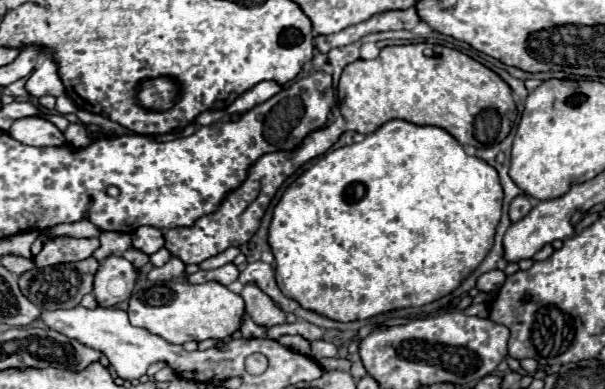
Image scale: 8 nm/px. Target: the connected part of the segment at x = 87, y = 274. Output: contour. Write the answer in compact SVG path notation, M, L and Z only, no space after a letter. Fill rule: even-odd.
M94 256L74 262L74 264L56 264L46 268L32 268L18 278L22 294L36 304L40 310L58 310L58 308L76 308L80 300L92 292L94 274L98 270L98 260Z

